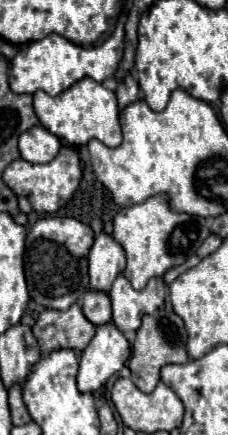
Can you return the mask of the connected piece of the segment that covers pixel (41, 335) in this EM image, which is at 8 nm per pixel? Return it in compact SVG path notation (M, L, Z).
M74 302L68 310L44 308L32 326L32 334L44 356L60 348L82 352L96 334L96 326L82 314L80 304Z

